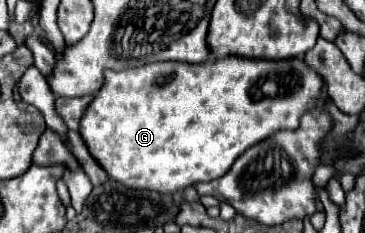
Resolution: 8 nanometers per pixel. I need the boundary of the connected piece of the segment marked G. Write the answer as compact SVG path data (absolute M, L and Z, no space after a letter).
M220 58L206 60L198 66L154 62L120 72L106 70L102 88L94 94L80 120L80 136L110 180L134 190L174 194L198 182L220 178L244 150L254 146L254 142L278 132L284 126L286 116L304 118L314 110L318 94L324 88L322 80L316 76L318 74L314 74L314 70L310 72L300 58L286 62Z

